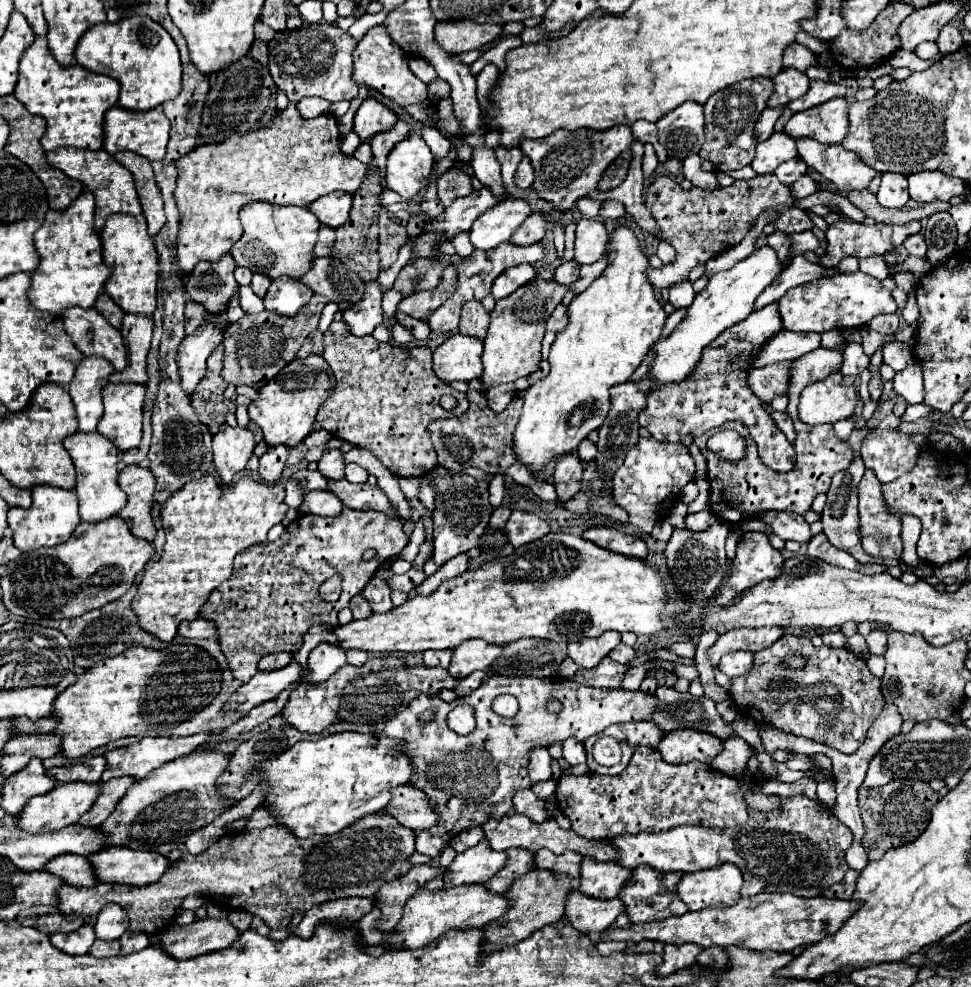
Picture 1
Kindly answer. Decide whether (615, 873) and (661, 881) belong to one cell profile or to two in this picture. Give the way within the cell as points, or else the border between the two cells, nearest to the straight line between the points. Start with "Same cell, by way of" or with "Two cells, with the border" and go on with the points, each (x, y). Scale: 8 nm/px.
Two cells, with the border (617, 897), (620, 894), (621, 888), (623, 888), (623, 886), (626, 884), (626, 881), (629, 880), (629, 878), (631, 877), (631, 869)

